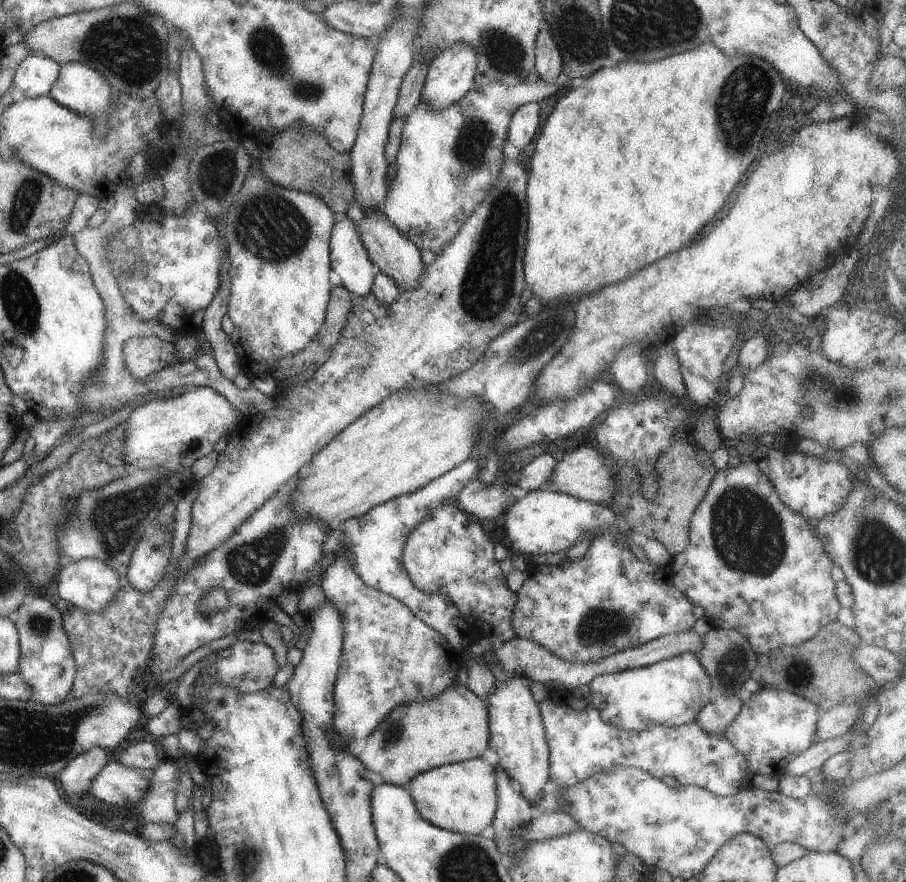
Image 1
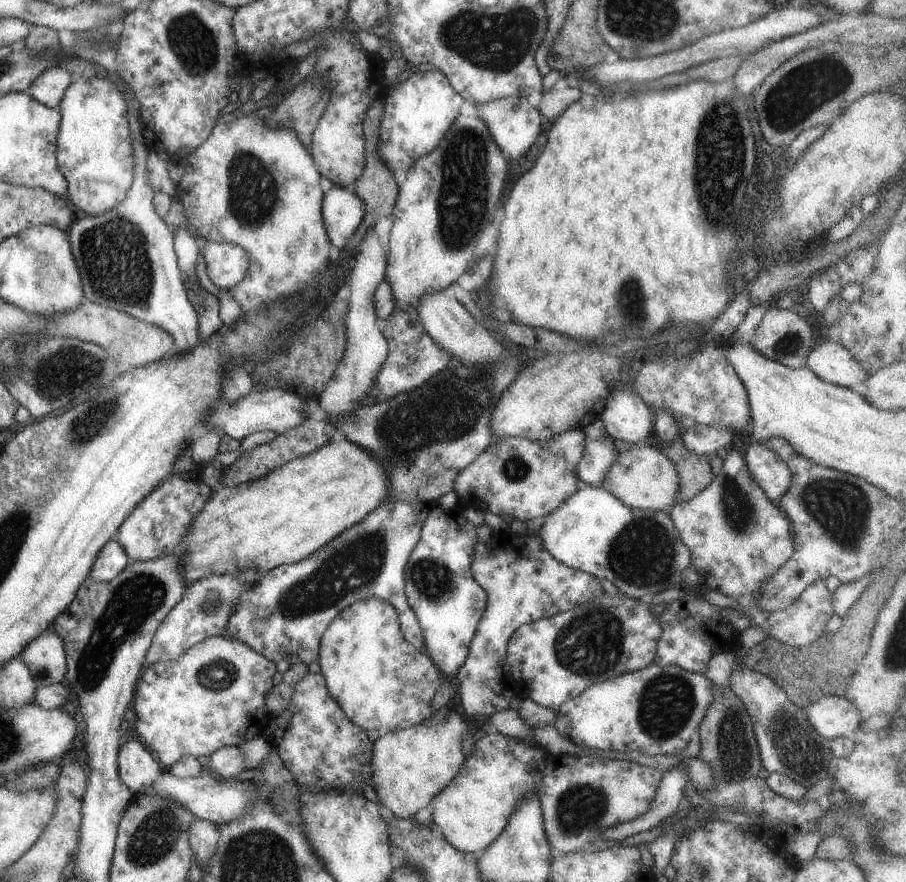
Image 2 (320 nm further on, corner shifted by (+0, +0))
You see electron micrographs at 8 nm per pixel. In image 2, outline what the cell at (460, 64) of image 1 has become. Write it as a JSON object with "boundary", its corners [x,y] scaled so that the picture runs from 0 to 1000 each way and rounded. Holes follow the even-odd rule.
{"boundary":[[[487,80],[457,82],[447,92],[436,94],[433,101],[423,105],[424,117],[417,141],[415,176],[429,196],[448,195],[456,183],[475,173],[488,160],[489,153],[500,141],[502,133],[506,130],[507,120],[511,118],[512,113],[500,102]]]}

